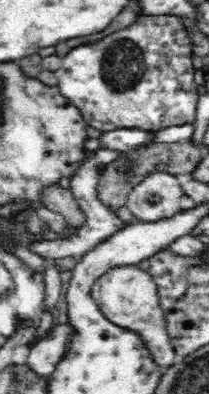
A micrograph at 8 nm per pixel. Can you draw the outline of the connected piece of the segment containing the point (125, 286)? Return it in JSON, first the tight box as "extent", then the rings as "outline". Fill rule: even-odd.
{"extent":[92,264,175,369],"outline":[[[134,264],[110,269],[94,282],[92,297],[108,321],[135,333],[143,341],[157,365],[165,369],[174,363],[175,351],[166,330],[166,312],[160,303],[157,285],[149,273]]]}

